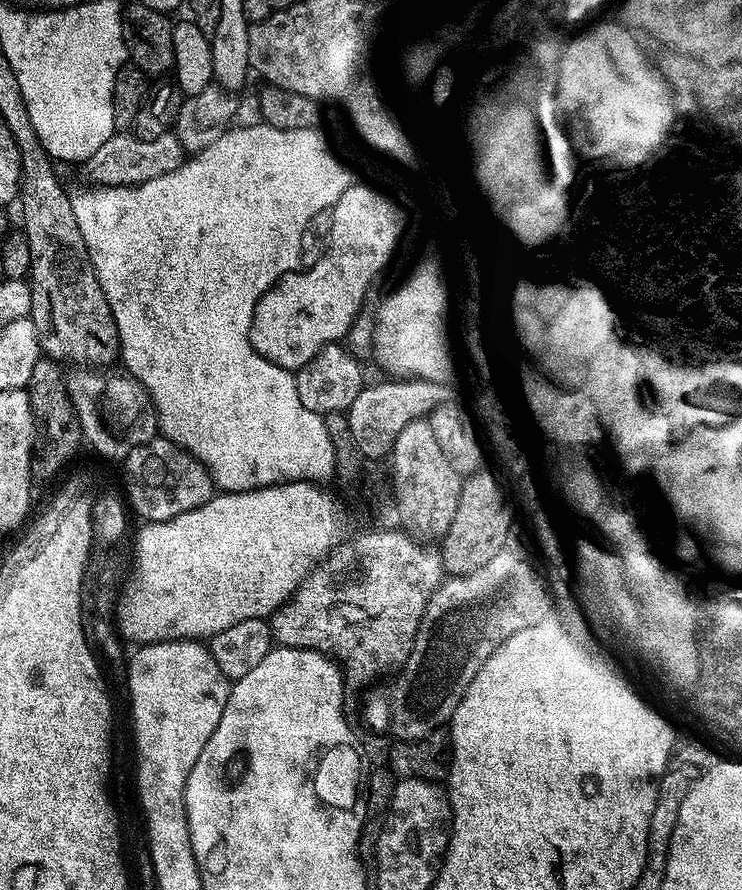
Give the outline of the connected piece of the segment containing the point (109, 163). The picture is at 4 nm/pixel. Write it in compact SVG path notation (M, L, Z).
M120 130L110 138L106 138L106 142L98 146L98 150L94 150L92 157L84 161L82 171L96 186L130 186L145 184L147 180L153 180L162 174L170 174L179 164L183 164L185 159L184 147L178 142L175 134L143 140L134 134Z

